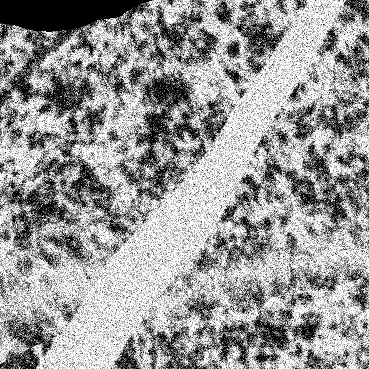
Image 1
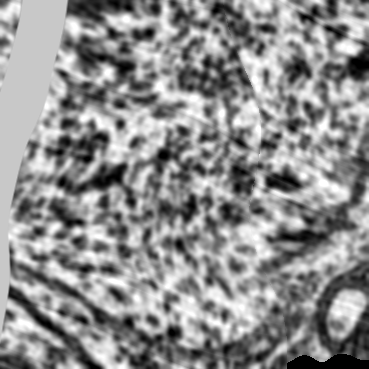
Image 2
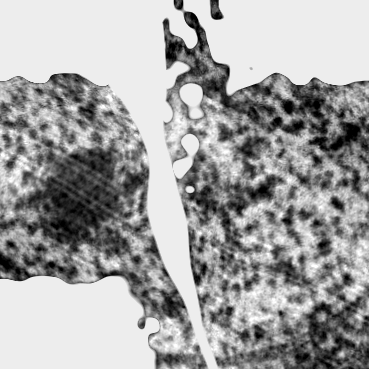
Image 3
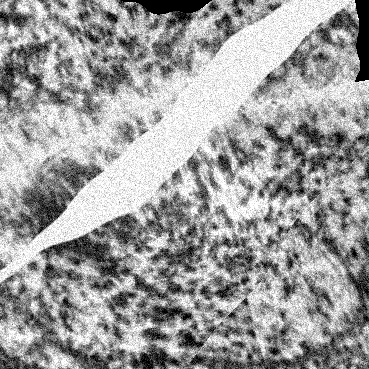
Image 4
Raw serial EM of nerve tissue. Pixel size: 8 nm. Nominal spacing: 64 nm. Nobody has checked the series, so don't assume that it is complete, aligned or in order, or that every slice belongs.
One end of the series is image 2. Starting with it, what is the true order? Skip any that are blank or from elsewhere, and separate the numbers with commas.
2, 1, 4, 3

